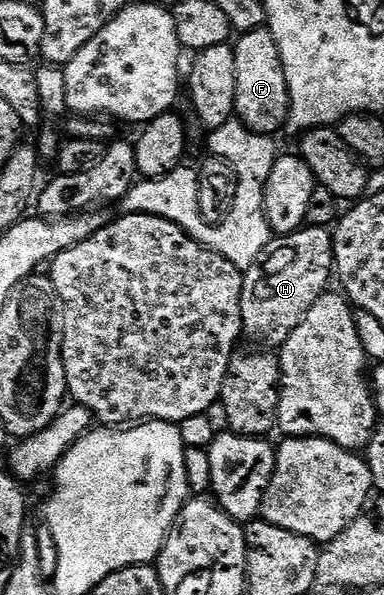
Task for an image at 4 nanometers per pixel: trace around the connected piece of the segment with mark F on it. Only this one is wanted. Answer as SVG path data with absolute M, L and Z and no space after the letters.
M266 25L244 31L238 38L233 43L237 69L235 115L253 133L278 136L278 131L282 132L286 128L287 115L291 111L289 85L285 81L281 49L277 49L277 41L273 41L273 33Z

